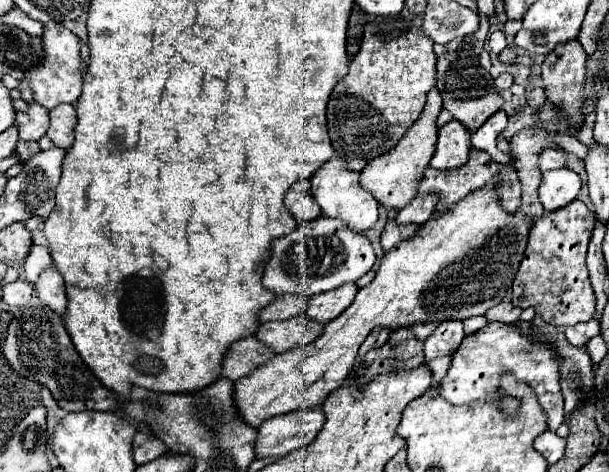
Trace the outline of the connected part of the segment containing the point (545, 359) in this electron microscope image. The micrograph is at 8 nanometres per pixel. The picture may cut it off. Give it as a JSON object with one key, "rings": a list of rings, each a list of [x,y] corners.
{"rings":[[[492,322],[480,328],[474,334],[466,334],[458,350],[452,354],[452,362],[440,384],[436,386],[440,396],[450,404],[468,404],[476,400],[486,400],[500,394],[500,380],[504,376],[514,376],[516,380],[526,382],[538,398],[538,404],[546,412],[548,430],[556,430],[564,422],[564,398],[560,388],[558,366],[562,356],[558,350],[544,346],[544,342],[530,342],[514,324]]]}

